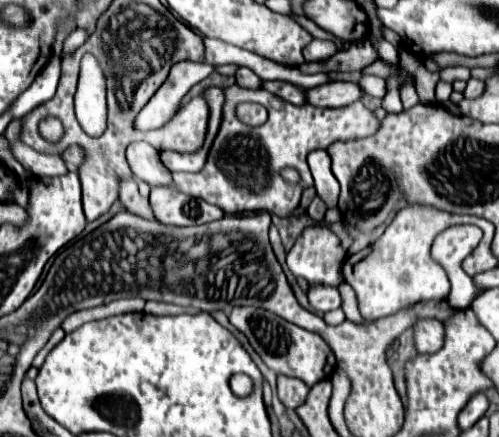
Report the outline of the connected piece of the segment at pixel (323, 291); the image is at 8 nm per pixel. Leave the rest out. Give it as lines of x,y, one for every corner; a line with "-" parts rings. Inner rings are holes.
308,285
308,301
318,313
328,313
340,307
338,287
332,285

